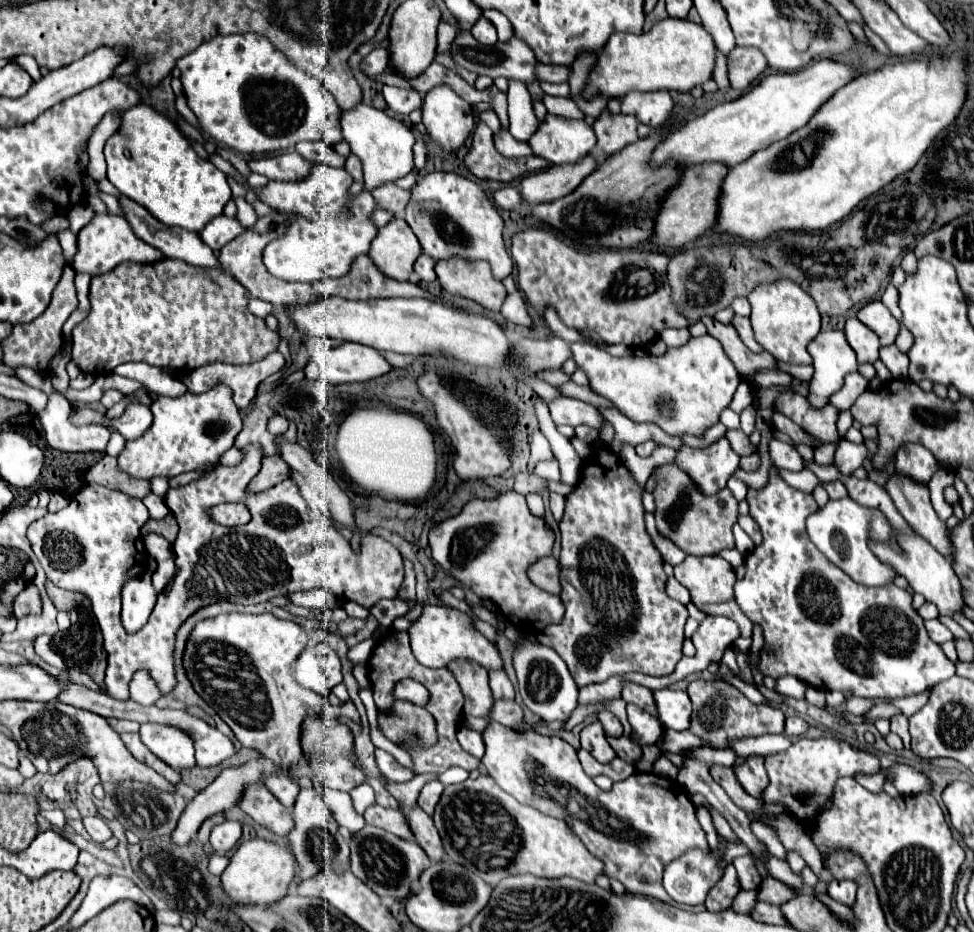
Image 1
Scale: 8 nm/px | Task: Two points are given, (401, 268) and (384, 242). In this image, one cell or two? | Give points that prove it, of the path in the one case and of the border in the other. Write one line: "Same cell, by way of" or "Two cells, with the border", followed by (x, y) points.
Same cell, by way of (388, 255)

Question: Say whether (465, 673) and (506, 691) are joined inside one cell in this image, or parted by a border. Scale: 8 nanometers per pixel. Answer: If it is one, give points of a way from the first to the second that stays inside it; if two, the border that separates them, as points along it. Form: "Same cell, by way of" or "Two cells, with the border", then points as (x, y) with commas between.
Two cells, with the border (488, 671), (488, 684), (490, 690), (492, 691), (492, 696), (494, 700)

